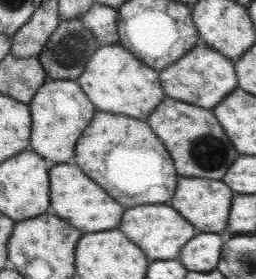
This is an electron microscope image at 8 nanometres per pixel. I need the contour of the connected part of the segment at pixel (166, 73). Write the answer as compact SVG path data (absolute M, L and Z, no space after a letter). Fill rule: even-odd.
M201 41L176 62L172 62L157 73L164 96L208 111L214 109L228 92L237 87L233 62Z

